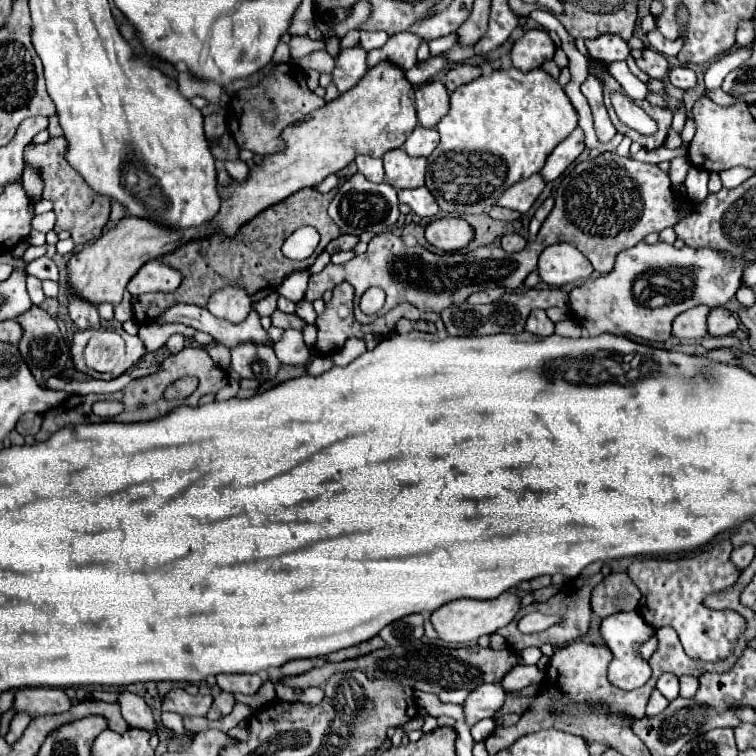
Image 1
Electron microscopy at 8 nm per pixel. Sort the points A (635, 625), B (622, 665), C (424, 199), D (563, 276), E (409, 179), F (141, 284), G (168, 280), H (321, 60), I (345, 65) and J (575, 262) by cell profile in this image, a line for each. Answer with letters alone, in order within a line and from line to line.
A B
C
D J
E
F G
H
I

